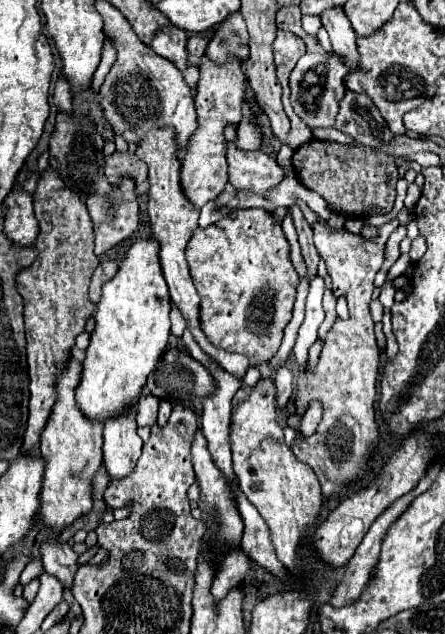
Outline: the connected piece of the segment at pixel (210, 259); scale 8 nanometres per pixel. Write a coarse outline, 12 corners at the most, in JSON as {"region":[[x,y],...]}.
{"region":[[260,208],[196,228],[208,340],[274,358],[300,276]]}

